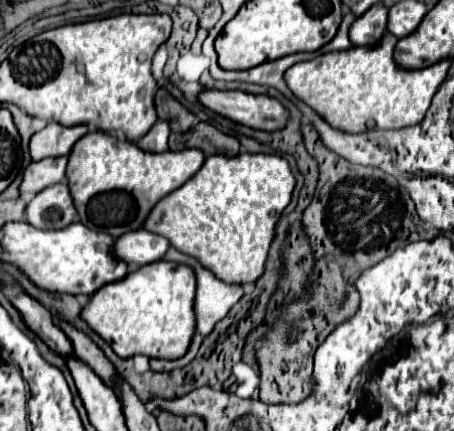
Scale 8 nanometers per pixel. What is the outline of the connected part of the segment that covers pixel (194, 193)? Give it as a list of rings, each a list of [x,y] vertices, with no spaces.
[[[239,154],[235,158],[229,158],[229,156],[209,156],[205,160],[205,166],[189,180],[185,182],[185,186],[177,188],[173,194],[167,194],[155,208],[153,208],[153,214],[149,214],[149,218],[145,220],[145,230],[149,232],[155,232],[155,234],[161,234],[165,238],[169,238],[171,246],[189,254],[189,256],[195,256],[201,264],[205,264],[205,268],[213,270],[213,274],[217,274],[217,278],[225,280],[225,282],[237,282],[237,284],[249,284],[249,282],[257,282],[263,274],[265,274],[265,264],[267,264],[267,258],[269,258],[269,246],[271,242],[275,240],[275,228],[277,228],[277,220],[281,216],[281,212],[289,206],[291,202],[291,196],[293,196],[293,190],[295,190],[295,176],[291,172],[291,166],[289,162],[283,158],[283,156],[277,156],[277,154]]]

